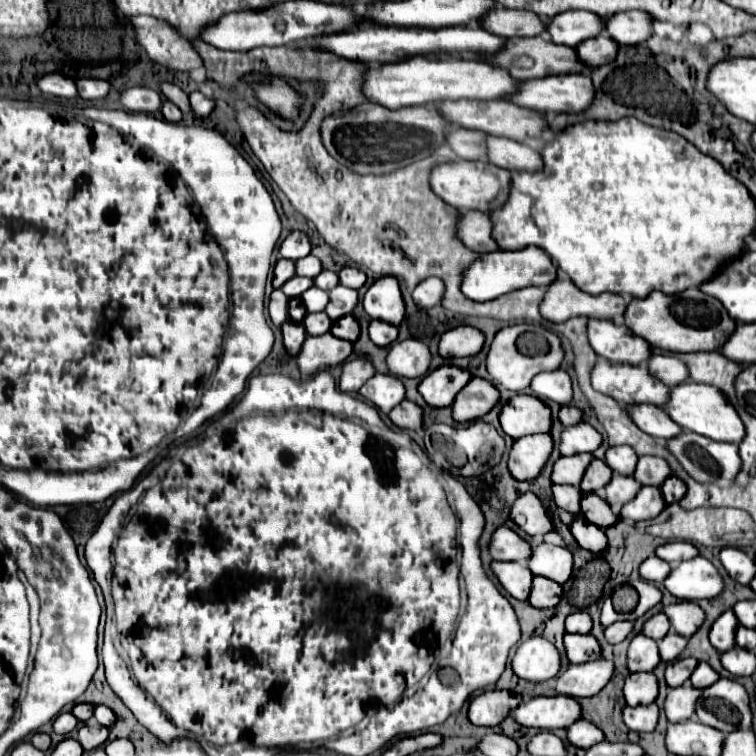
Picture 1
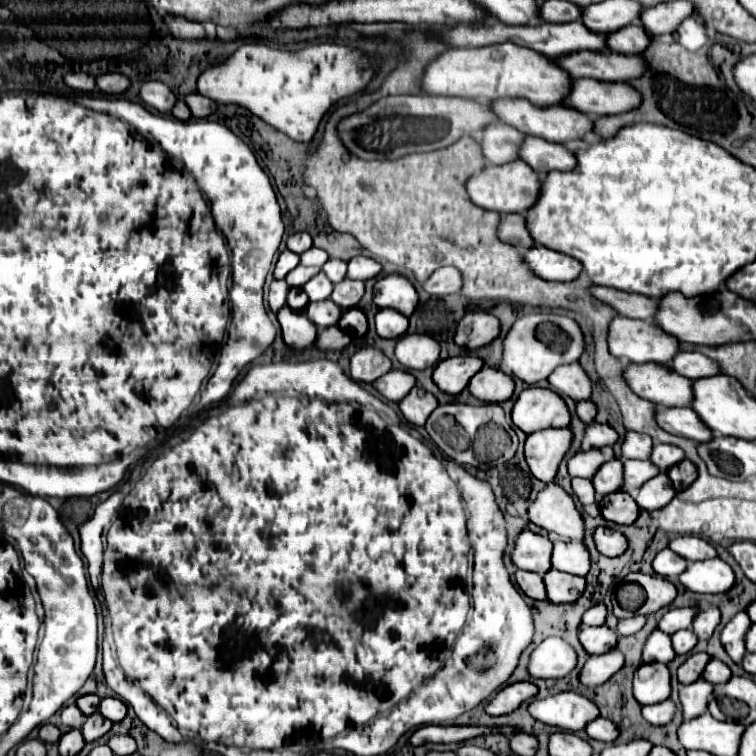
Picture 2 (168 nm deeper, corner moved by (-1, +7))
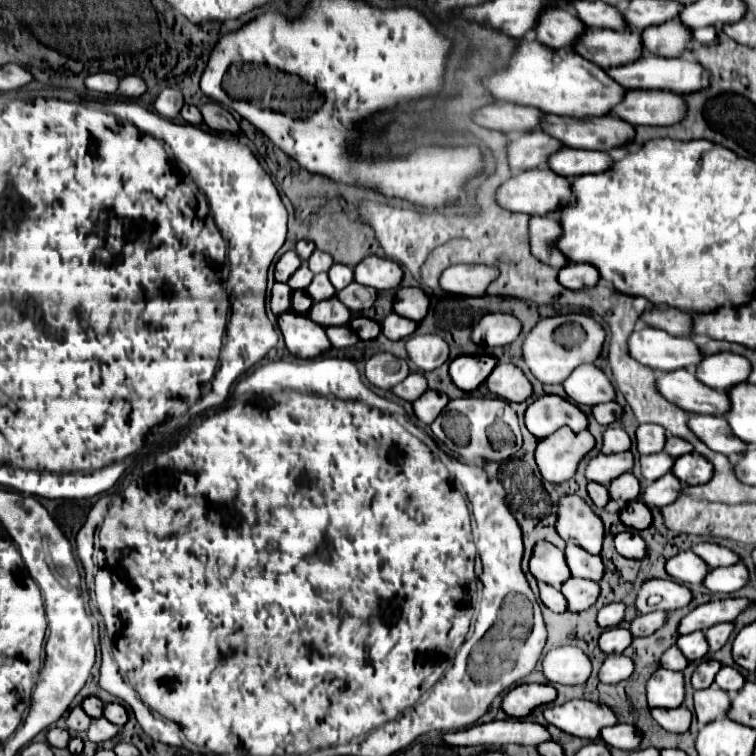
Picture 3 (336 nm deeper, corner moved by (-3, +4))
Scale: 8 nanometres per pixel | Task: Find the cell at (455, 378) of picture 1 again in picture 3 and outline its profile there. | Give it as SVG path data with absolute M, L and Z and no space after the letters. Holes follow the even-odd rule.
M458 356L450 362L450 380L462 392L476 390L494 370L498 360L494 356Z

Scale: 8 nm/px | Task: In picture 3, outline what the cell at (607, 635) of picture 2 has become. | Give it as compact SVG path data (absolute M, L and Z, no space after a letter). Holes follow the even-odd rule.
M618 626L602 632L598 638L598 646L604 654L622 654L630 642L632 642L632 634Z

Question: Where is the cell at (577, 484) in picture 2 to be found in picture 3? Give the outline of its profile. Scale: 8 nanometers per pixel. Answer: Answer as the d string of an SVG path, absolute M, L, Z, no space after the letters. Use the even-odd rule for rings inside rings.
M588 482L588 496L592 498L592 502L594 502L598 508L604 508L604 506L608 504L608 500L610 500L606 486L600 486L600 484L596 484L596 482Z

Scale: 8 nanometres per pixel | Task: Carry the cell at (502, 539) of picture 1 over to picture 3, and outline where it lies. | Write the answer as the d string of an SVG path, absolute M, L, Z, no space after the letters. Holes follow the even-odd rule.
M538 542L530 556L530 572L536 580L560 586L570 578L568 566L564 564L564 554L550 542Z

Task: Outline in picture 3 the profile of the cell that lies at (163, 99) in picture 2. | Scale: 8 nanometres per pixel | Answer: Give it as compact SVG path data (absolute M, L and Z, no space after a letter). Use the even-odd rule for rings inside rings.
M164 88L164 90L158 94L158 98L156 98L156 102L154 102L154 108L156 108L156 112L158 112L160 116L164 116L164 118L176 118L176 116L180 114L182 104L184 104L184 100L182 100L180 92L176 92L176 90L172 90L172 88Z

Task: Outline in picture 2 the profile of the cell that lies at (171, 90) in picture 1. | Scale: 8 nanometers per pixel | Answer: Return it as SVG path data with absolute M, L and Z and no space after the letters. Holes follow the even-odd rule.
M198 93L186 95L186 99L184 99L184 101L188 103L188 107L190 107L190 111L192 111L192 115L194 115L196 119L204 119L204 117L212 115L212 113L218 109L216 101L206 99L204 95L198 95Z

